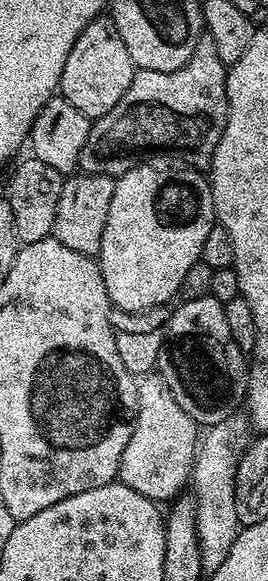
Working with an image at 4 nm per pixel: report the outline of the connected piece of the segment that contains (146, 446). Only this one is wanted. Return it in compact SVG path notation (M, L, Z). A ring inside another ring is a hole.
M158 374L142 377L138 386L139 409L135 412L129 446L125 446L125 454L121 454L118 479L137 490L137 494L145 494L145 498L171 502L186 489L183 487L188 487L201 432L195 420L177 406L177 398L169 394L169 386L165 386Z

